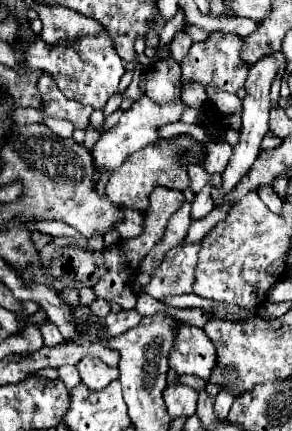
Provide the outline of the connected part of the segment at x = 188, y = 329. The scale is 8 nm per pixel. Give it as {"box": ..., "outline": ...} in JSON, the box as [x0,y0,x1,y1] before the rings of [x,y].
{"box":[170,325,216,383],"outline":[[[180,325],[174,347],[170,351],[170,369],[178,375],[196,375],[208,383],[216,367],[216,347],[208,335],[192,325]]]}

